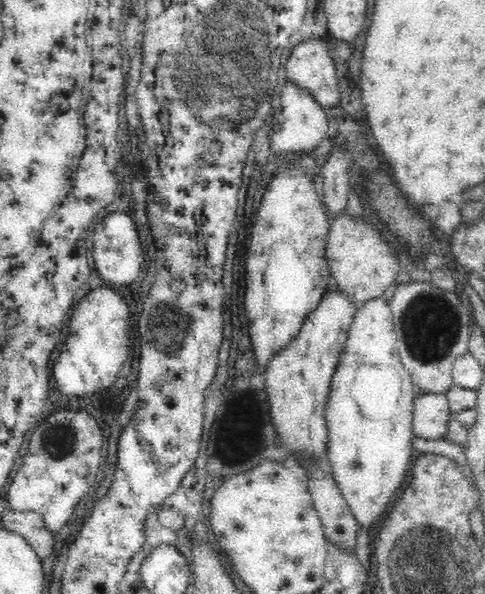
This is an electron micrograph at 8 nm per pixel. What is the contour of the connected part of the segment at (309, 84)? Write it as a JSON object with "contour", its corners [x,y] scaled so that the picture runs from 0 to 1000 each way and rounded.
{"contour":[[[637,66],[625,71],[608,71],[604,74],[604,86],[590,93],[592,103],[584,103],[590,108],[590,136],[606,140],[619,150],[627,150],[674,192],[687,177],[699,173],[701,158],[693,135],[691,111],[685,108],[685,96],[676,89],[670,66]]]}

